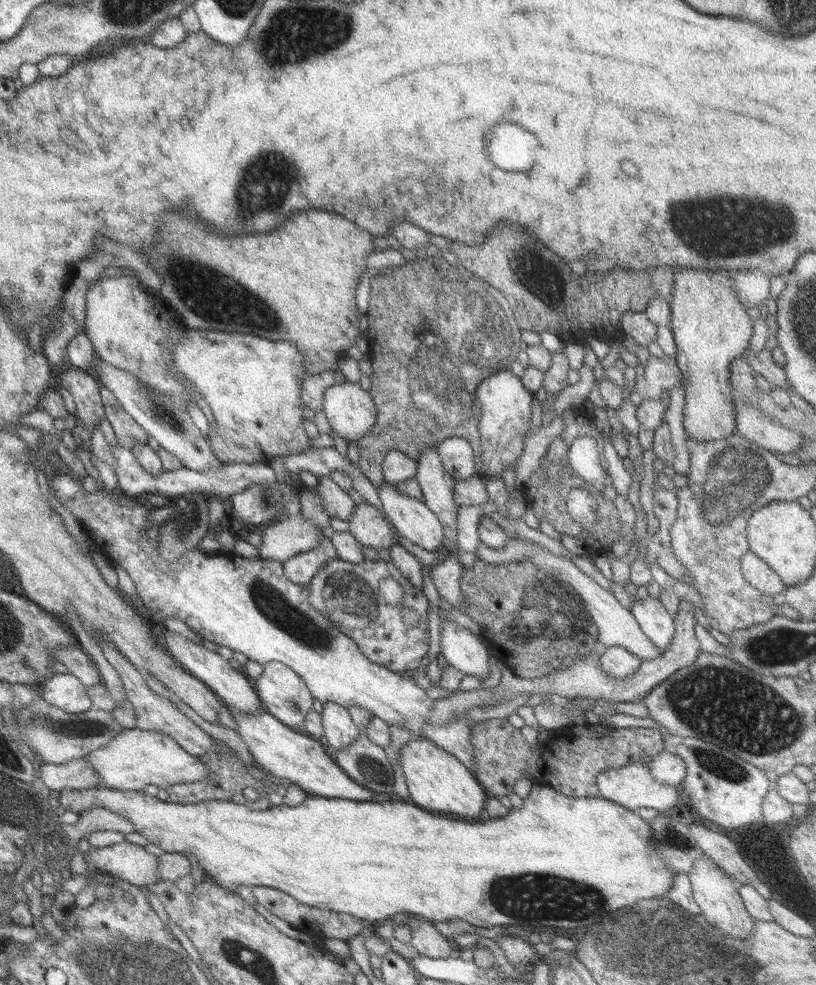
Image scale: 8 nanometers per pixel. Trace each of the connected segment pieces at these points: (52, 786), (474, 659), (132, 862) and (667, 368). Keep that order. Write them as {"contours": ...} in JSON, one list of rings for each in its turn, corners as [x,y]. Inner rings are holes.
{"contours":[[[[81,759],[69,760],[64,764],[40,763],[39,779],[47,792],[59,794],[63,790],[79,791],[98,787],[98,777],[92,772],[88,763]]],[[[438,617],[440,654],[446,664],[465,676],[476,676],[481,680],[489,676],[486,641],[478,633],[469,632],[451,620]]],[[[123,841],[118,844],[107,845],[101,848],[89,848],[83,853],[85,862],[88,862],[91,867],[95,867],[97,875],[106,874],[119,882],[127,882],[132,886],[148,887],[149,885],[159,882],[159,875],[157,875],[157,866],[159,861],[157,857],[147,853],[142,846],[130,844]]],[[[650,357],[643,365],[643,370],[643,375],[634,378],[632,389],[641,400],[658,399],[663,392],[682,384],[679,367],[671,358]]]]}

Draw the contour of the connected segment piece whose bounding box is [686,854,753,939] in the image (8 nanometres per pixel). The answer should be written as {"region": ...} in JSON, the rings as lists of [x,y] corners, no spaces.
{"region":[[[701,855],[699,859],[693,861],[691,871],[686,873],[692,900],[699,908],[699,915],[715,927],[721,936],[731,937],[731,939],[745,939],[747,933],[753,931],[753,918],[747,914],[747,910],[742,906],[738,893],[734,888],[733,880],[729,878],[707,855]]]}

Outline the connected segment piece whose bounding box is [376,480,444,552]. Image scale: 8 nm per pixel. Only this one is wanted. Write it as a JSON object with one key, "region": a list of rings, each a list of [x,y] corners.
{"region":[[[381,480],[376,484],[381,510],[395,532],[427,552],[437,551],[444,536],[437,517],[422,501],[399,494],[393,485]]]}

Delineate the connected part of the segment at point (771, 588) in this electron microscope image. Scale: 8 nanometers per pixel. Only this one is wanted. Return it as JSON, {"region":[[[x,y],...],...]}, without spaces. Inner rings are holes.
{"region":[[[749,551],[741,556],[739,569],[745,582],[763,595],[773,596],[782,592],[785,587],[775,572],[772,572],[763,560]]]}

